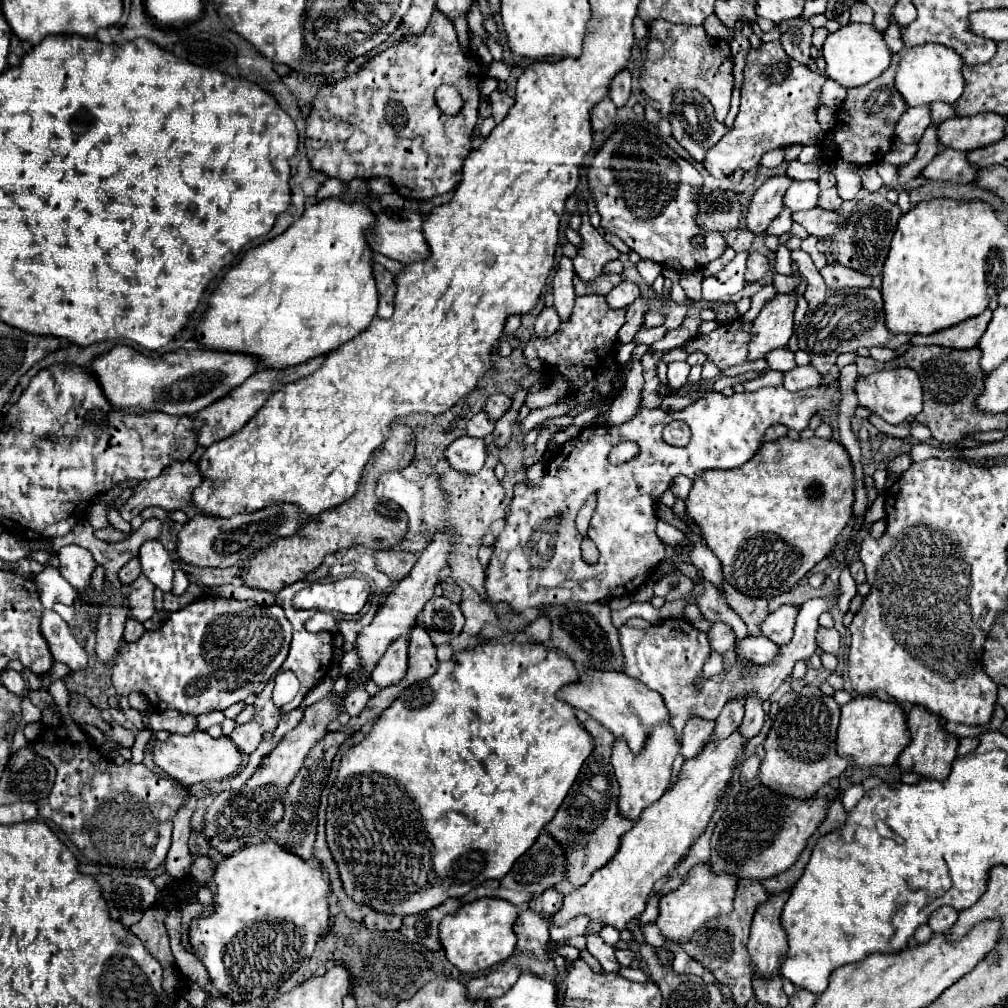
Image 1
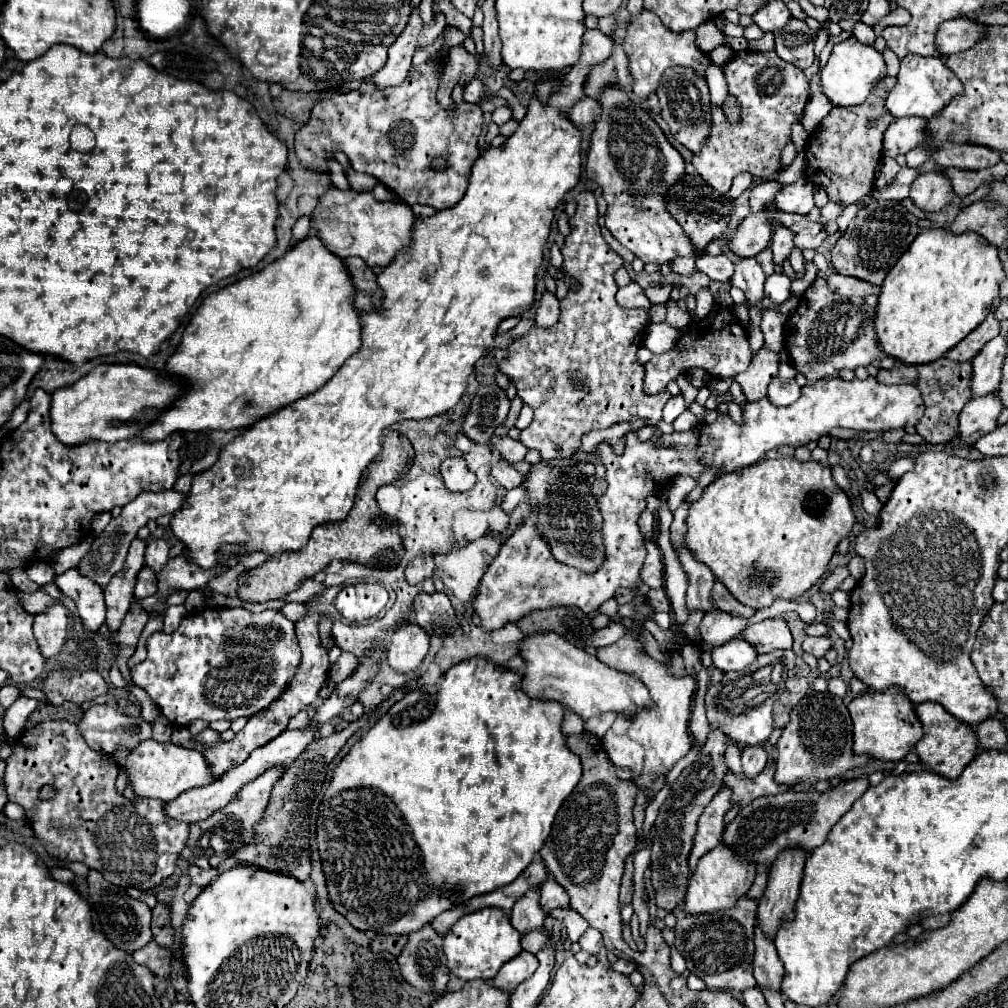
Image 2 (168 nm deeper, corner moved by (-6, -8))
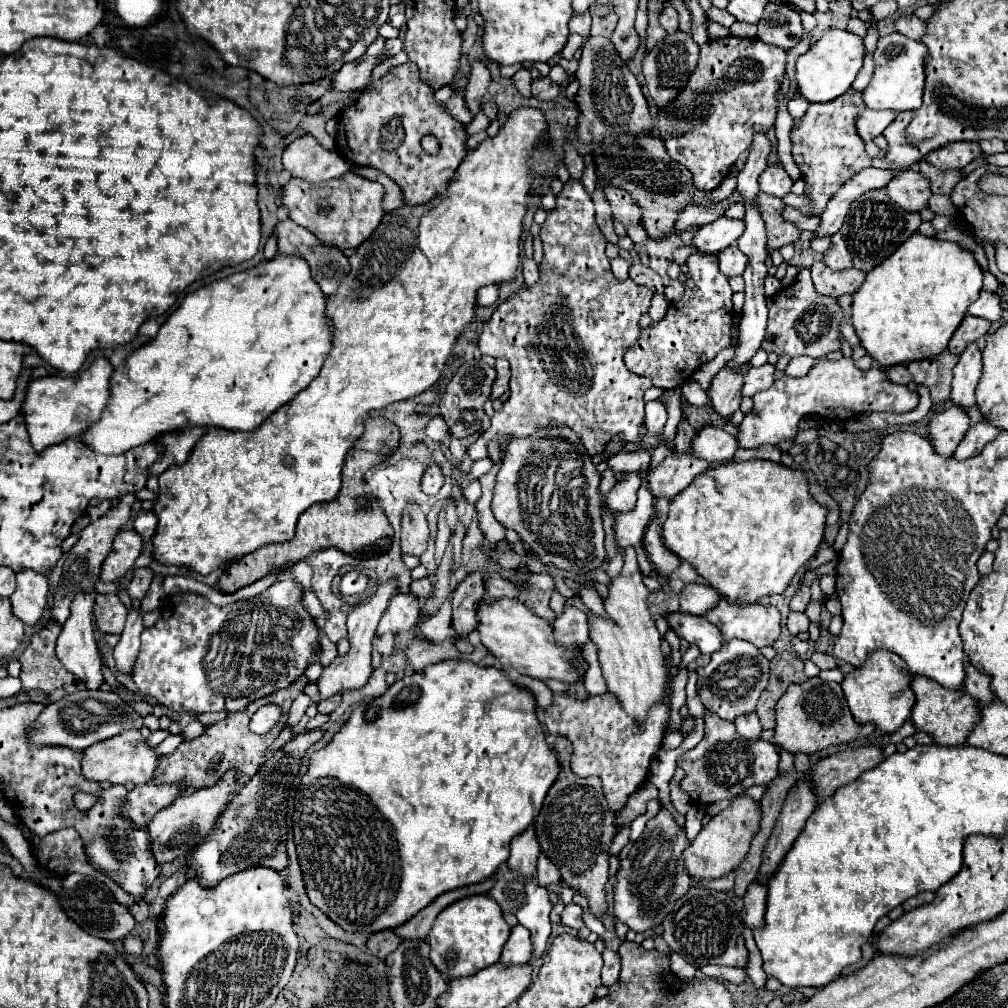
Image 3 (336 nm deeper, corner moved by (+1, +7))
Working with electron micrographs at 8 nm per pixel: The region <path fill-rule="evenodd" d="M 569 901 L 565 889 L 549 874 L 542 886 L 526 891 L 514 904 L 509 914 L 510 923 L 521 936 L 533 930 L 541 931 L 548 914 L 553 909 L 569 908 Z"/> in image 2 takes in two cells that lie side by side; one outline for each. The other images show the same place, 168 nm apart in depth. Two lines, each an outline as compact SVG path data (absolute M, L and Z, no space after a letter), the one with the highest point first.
M549 874L546 882L539 886L539 894L539 903L547 914L550 914L553 909L569 908L570 898L565 889L555 881L552 874Z
M534 887L533 890L526 891L526 894L518 899L511 909L510 923L521 936L533 930L543 930L548 914L542 909L539 899L539 887Z

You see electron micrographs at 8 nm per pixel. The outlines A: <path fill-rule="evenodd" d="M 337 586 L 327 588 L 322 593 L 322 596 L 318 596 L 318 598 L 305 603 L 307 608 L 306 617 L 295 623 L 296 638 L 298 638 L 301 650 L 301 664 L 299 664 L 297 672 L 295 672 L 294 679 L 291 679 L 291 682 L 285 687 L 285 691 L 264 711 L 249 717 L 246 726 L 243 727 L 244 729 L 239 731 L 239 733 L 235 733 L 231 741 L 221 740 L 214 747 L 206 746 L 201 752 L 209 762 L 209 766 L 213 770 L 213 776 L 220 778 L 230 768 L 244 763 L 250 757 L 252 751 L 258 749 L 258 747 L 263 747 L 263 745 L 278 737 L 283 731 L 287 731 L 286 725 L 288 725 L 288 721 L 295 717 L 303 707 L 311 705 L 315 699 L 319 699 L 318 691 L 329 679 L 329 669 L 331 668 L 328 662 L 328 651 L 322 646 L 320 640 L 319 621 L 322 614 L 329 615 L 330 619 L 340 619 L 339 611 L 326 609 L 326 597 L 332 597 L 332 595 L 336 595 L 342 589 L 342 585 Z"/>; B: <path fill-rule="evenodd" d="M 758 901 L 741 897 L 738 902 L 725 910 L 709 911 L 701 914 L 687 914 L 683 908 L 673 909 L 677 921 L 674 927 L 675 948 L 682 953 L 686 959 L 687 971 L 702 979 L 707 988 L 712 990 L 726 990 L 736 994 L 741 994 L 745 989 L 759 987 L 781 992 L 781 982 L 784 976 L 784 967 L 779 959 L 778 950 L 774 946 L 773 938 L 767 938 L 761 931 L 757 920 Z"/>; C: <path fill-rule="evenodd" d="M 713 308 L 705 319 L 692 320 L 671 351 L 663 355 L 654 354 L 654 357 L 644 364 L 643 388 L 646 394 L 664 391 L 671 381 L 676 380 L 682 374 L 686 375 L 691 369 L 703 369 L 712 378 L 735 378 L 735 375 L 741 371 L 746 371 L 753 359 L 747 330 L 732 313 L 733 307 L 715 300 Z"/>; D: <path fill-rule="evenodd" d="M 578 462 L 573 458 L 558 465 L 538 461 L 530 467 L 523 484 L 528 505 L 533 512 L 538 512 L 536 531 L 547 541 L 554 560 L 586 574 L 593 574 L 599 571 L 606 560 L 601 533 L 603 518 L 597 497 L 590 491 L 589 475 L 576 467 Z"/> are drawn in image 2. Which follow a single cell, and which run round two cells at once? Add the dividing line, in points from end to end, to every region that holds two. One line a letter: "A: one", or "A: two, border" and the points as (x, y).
A: one
B: two, border (756, 919), (753, 928), (754, 952), (752, 974), (757, 985)
C: one
D: one

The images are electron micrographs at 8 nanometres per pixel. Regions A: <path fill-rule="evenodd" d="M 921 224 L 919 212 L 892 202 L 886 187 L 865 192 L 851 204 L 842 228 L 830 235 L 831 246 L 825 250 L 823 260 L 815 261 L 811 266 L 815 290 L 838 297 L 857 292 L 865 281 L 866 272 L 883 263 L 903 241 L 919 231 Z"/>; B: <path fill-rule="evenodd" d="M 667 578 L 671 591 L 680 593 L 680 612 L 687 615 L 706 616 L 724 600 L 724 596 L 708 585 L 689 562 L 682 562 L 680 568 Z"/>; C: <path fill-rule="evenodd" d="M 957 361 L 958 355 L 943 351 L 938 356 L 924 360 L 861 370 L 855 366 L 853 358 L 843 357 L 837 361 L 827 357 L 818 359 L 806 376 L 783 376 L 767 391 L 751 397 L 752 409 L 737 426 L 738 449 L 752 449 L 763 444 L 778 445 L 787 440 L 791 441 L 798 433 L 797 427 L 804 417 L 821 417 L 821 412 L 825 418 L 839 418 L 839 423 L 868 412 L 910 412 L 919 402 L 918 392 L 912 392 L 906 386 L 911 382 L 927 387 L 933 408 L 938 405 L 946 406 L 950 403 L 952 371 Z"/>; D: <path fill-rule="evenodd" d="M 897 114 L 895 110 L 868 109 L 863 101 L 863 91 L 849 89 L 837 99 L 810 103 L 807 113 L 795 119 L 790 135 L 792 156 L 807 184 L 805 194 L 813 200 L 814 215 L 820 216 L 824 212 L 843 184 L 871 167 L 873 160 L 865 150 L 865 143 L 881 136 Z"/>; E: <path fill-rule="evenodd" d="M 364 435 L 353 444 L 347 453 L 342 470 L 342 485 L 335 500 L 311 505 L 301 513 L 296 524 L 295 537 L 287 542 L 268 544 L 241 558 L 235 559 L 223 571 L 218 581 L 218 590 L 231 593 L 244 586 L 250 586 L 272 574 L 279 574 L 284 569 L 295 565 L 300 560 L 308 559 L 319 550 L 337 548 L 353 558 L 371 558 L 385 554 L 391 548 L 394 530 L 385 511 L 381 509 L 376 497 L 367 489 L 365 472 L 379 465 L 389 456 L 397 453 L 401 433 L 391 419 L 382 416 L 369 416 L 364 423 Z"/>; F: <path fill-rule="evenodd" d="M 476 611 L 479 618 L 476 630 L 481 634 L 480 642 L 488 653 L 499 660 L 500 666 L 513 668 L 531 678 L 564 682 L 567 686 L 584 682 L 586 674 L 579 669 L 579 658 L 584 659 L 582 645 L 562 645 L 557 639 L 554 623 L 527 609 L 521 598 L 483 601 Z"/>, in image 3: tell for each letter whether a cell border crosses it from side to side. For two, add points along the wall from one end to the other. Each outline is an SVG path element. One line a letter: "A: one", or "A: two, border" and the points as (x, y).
A: two, border (821, 261), (824, 261), (833, 269), (856, 268), (865, 273)
B: two, border (704, 582), (688, 583), (680, 593)
C: two, border (882, 368), (888, 379), (905, 385)
D: two, border (867, 109), (856, 120), (857, 133), (866, 142)
E: one
F: one

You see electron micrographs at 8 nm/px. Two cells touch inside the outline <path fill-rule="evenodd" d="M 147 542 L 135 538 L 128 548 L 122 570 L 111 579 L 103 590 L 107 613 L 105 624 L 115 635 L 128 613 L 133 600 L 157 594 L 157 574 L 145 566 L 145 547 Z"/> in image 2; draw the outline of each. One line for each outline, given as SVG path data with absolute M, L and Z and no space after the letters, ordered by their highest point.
M135 538L128 548L122 570L111 579L109 585L103 590L107 613L105 624L110 632L115 635L122 621L128 613L134 597L134 589L138 572L145 566L145 547L147 542Z
M142 566L141 571L138 572L135 584L135 600L139 601L155 594L157 594L157 574L150 567Z

